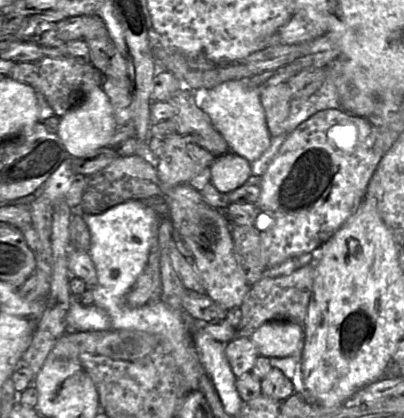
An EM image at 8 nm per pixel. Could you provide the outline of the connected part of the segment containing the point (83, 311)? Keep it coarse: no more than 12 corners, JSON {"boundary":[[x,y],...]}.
{"boundary":[[72,297],[66,316],[70,332],[111,328],[105,310]]}

